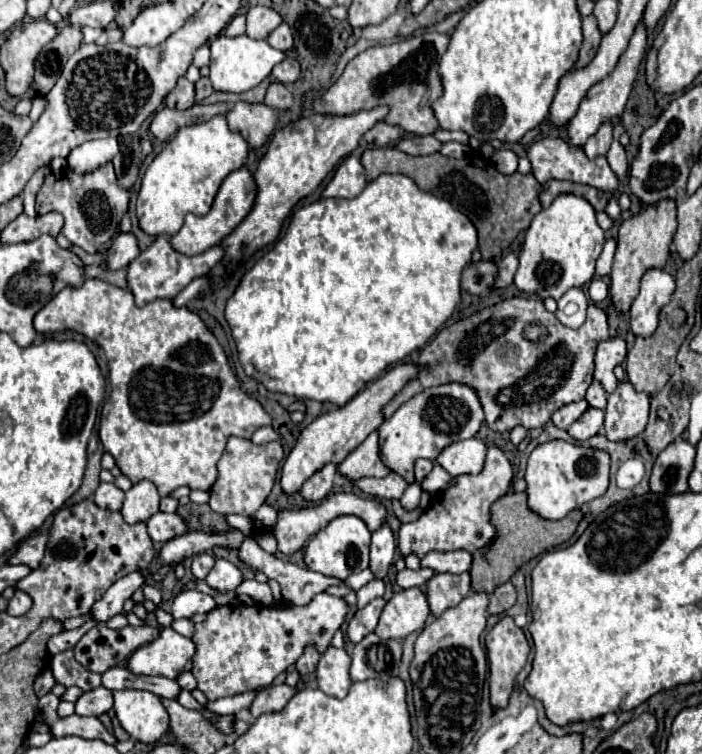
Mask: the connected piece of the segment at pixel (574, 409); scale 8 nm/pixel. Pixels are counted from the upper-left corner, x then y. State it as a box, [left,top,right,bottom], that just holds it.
[552,399,588,429]

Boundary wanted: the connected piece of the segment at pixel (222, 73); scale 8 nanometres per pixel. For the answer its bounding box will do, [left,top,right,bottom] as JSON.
[210,35,286,93]

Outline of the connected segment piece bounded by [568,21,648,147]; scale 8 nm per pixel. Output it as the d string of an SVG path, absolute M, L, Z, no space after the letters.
M640 21L640 23L636 25L636 31L634 31L630 43L628 43L628 49L620 55L614 71L612 71L610 75L606 75L602 81L594 83L594 85L588 89L586 97L580 101L580 107L578 107L576 115L574 115L574 117L570 119L570 123L568 123L570 145L582 147L582 145L586 143L586 139L598 131L600 123L604 123L604 121L608 121L608 119L612 119L612 117L622 115L624 105L626 105L626 101L628 101L628 95L630 95L630 91L632 91L632 83L634 83L634 79L636 79L640 61L642 61L642 57L644 57L644 53L646 53L646 45L648 45L648 29L646 29L646 25L642 25L642 21Z

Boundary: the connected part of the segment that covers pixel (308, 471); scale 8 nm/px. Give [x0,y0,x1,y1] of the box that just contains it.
[280,363,420,495]

